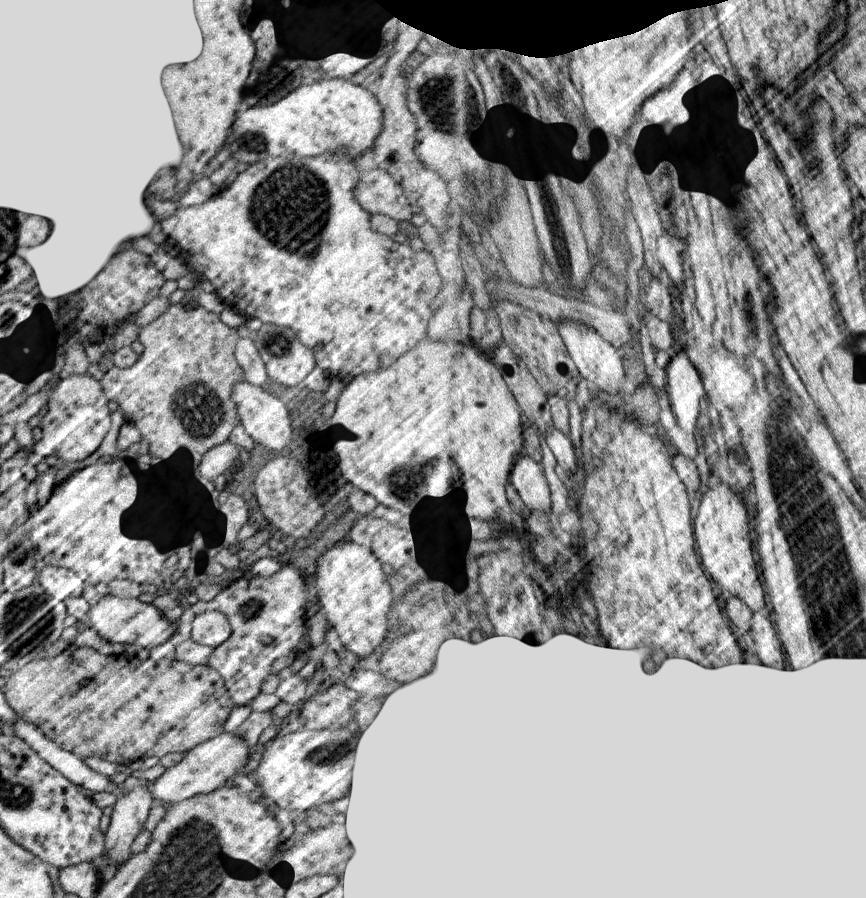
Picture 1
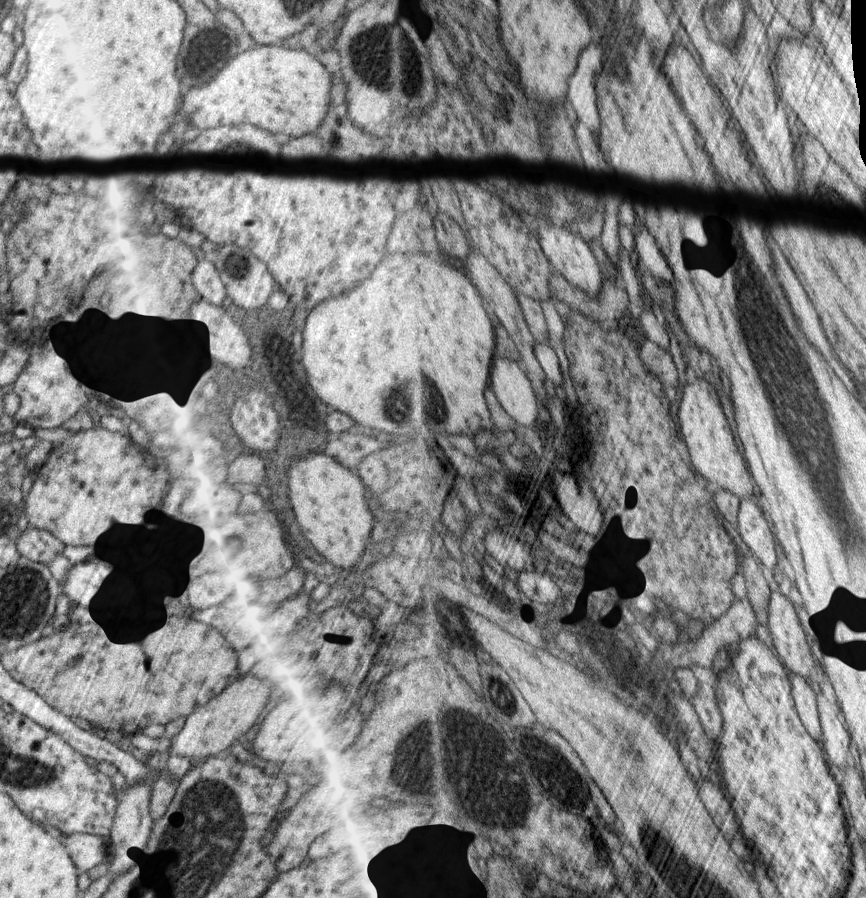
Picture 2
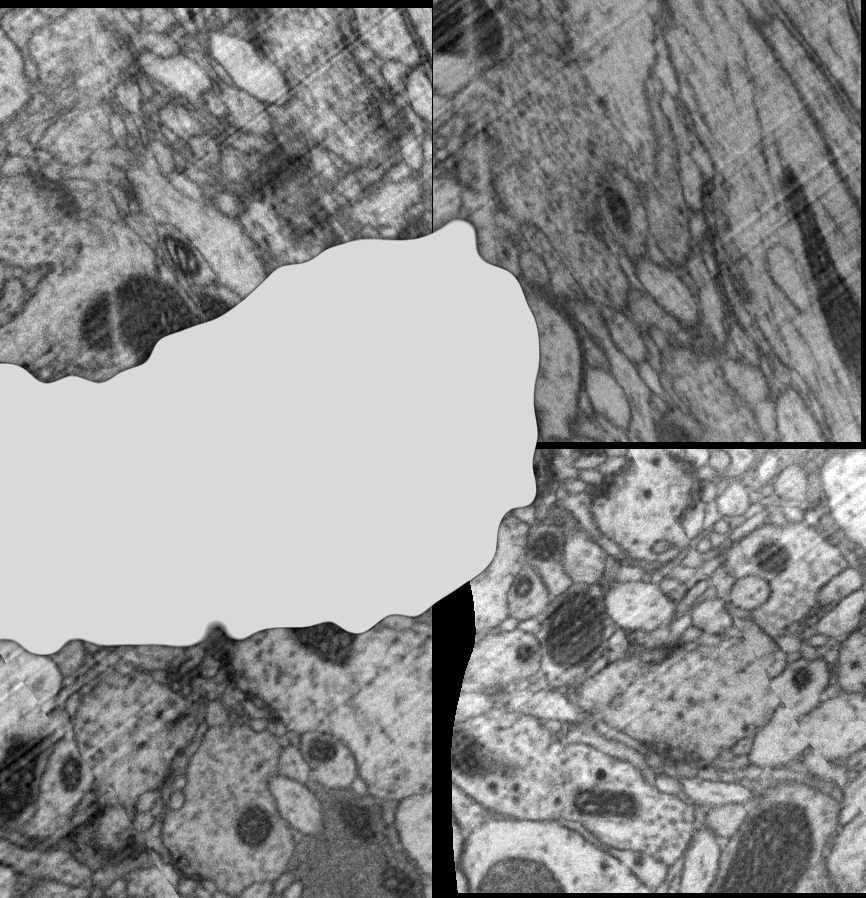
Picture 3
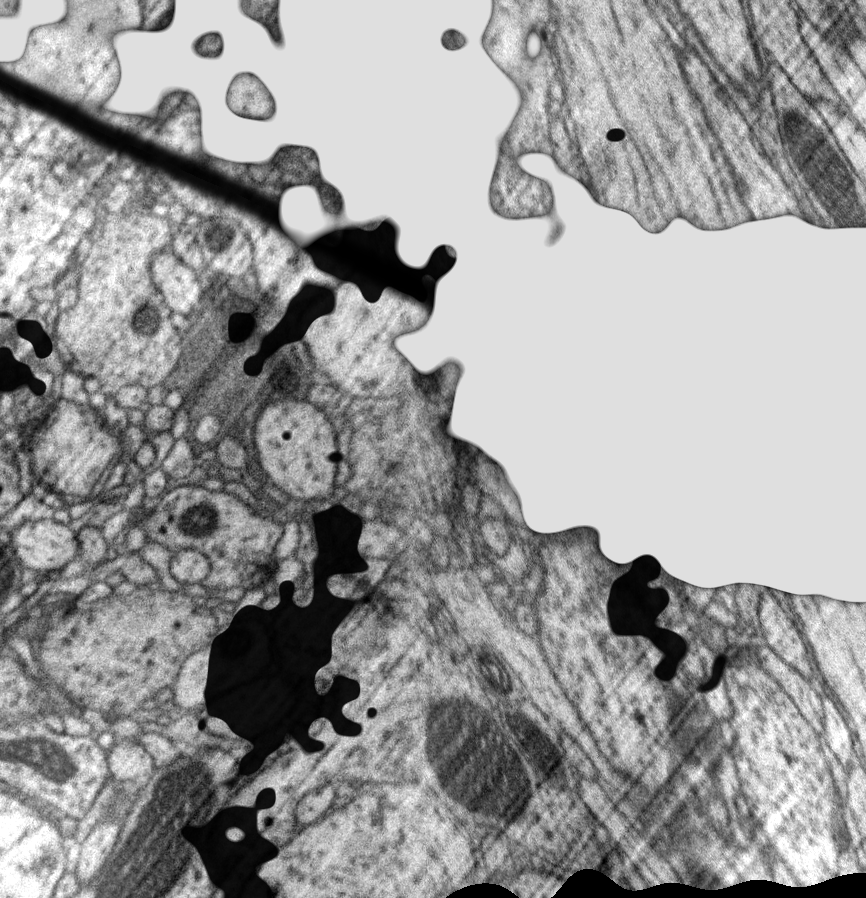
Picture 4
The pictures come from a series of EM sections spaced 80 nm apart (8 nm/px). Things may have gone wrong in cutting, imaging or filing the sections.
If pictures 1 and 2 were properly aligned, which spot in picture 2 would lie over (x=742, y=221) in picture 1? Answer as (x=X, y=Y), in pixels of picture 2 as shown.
(x=685, y=163)

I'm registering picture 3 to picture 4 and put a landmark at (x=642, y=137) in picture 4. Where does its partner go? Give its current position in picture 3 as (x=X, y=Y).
(x=754, y=128)

